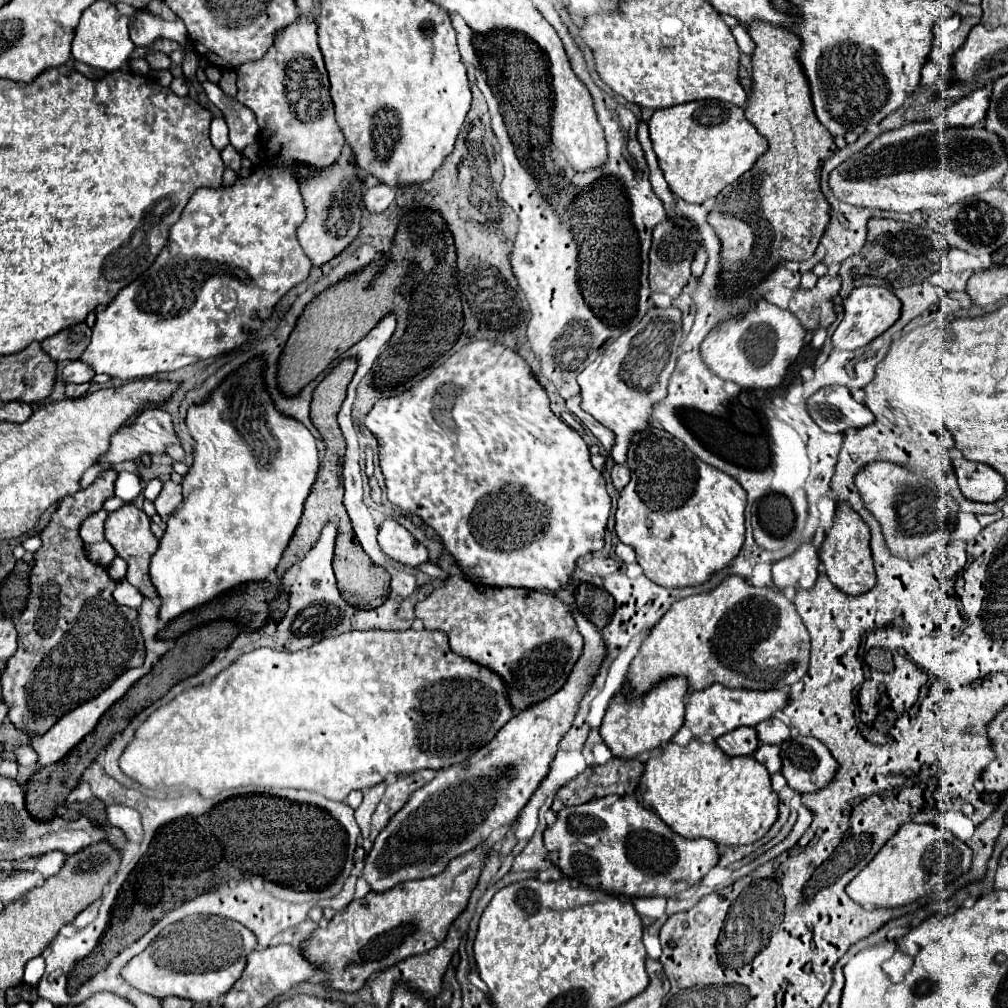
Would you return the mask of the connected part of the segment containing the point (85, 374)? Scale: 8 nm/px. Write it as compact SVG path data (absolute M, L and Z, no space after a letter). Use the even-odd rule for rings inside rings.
M71 361L65 369L63 369L63 383L87 383L93 379L93 371L87 371L87 367L83 367L83 363L79 361Z

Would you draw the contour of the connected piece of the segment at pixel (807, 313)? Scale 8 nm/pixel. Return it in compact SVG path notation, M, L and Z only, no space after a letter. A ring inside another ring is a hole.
M835 273L819 277L813 289L797 289L789 311L803 323L805 329L817 331L821 327L829 327L835 321L835 311L831 297L837 295L841 289L841 279Z

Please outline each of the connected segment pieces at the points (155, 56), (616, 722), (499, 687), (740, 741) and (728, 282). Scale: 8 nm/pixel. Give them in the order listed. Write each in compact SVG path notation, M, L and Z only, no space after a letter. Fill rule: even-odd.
M147 53L147 63L151 65L153 71L163 71L169 69L171 59L165 53Z
M667 677L663 683L655 683L643 695L629 697L623 687L613 695L607 713L601 723L601 739L613 751L615 757L633 759L643 751L657 749L671 741L671 737L681 729L685 721L685 695L689 693L689 683L685 677Z
M369 629L369 631L349 631L331 639L321 639L309 649L301 649L297 653L281 653L273 649L257 649L251 653L241 655L233 661L227 669L223 669L211 683L195 685L177 695L173 701L155 709L135 731L131 743L125 747L119 767L121 771L135 779L139 785L161 791L161 793L179 793L193 789L201 793L201 797L211 799L225 789L245 787L245 785L267 785L267 787L293 787L293 789L307 789L321 793L335 801L345 801L347 795L355 789L369 789L385 781L387 775L403 775L415 773L421 769L445 769L457 763L467 761L475 751L491 741L491 737L513 717L511 707L507 707L507 693L503 681L497 675L491 675L485 667L471 663L455 655L449 649L447 637L441 631L383 631L383 629Z
M739 727L727 735L721 735L717 739L717 745L729 757L741 757L741 755L751 755L759 747L759 739L753 727Z
M755 23L749 35L757 47L751 59L753 61L753 91L749 95L751 107L745 109L745 115L755 125L755 129L767 139L769 149L763 157L757 159L757 163L747 171L747 175L741 175L735 183L731 183L727 189L723 189L717 195L715 207L709 213L709 223L715 227L723 243L725 289L755 285L781 259L803 261L805 257L813 255L829 219L829 203L821 193L817 171L821 163L827 157L831 157L831 153L837 149L829 131L815 119L807 77L803 75L799 63L795 61L799 39L795 39L795 35L791 35L789 31L783 31L783 27L771 27L767 23Z

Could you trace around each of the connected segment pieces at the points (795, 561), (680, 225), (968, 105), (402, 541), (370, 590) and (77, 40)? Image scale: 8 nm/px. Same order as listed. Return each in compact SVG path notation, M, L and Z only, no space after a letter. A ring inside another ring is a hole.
M807 539L797 547L793 555L779 559L773 565L773 585L777 589L785 589L785 587L809 589L817 581L819 565L821 565L819 551L813 545L813 541Z
M685 215L667 217L653 229L653 243L649 251L649 285L653 293L667 293L669 297L679 297L683 287L691 277L691 261L695 259L695 251L701 245L697 225Z
M979 89L973 95L967 95L967 99L961 99L961 103L955 103L945 113L945 123L949 127L973 127L979 121L985 119L989 103L989 89Z
M387 519L377 535L379 547L385 555L389 555L393 561L399 561L409 567L419 567L423 563L429 563L429 551L397 521Z
M337 535L333 571L335 571L337 587L339 587L341 595L343 595L343 599L347 599L347 603L351 603L351 605L355 605L359 609L379 607L389 595L389 573L387 573L387 569L375 565L369 559L369 555L361 549L355 535Z
M95 1L91 7L87 7L83 11L83 17L75 29L73 51L71 51L73 59L87 63L91 67L97 67L97 69L105 69L105 71L115 71L115 69L123 67L135 49L135 45L129 39L127 23L129 23L129 19L125 15L121 15L113 3Z

